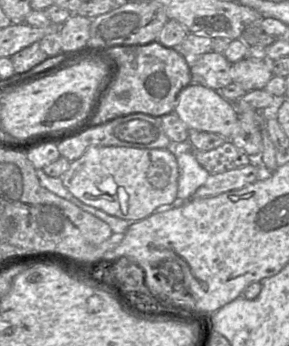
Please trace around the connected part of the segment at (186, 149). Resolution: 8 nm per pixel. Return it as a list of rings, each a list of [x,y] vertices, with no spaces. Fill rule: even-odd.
[[[189,140],[172,143],[169,149],[176,157],[179,167],[178,200],[188,200],[208,179],[208,173],[196,160],[195,149]]]

